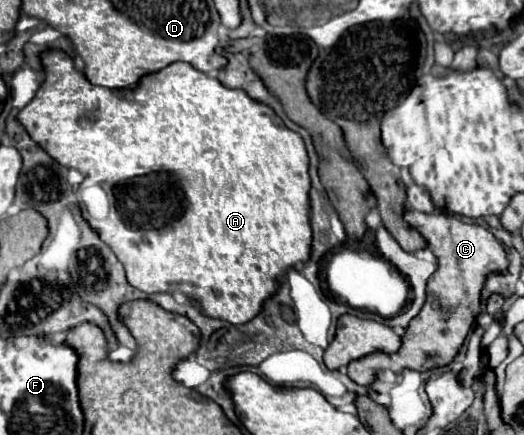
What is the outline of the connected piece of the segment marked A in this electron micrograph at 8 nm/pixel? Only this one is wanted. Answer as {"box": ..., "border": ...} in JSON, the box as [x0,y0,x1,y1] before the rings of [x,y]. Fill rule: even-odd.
{"box":[17,50,313,324],"border":[[[49,50],[43,54],[45,64],[45,82],[37,90],[31,104],[27,104],[17,120],[27,128],[31,138],[59,164],[67,168],[77,168],[85,180],[83,188],[91,184],[99,184],[109,198],[109,214],[107,218],[99,220],[97,224],[91,224],[101,240],[115,252],[119,262],[127,270],[127,280],[131,286],[139,288],[147,294],[157,292],[169,292],[175,294],[185,292],[193,300],[201,304],[201,310],[205,316],[225,320],[229,324],[247,324],[253,320],[265,306],[265,300],[273,296],[275,282],[287,276],[291,268],[297,264],[305,264],[311,258],[311,244],[313,244],[313,230],[311,230],[311,178],[309,178],[309,156],[305,150],[303,138],[289,130],[283,120],[269,108],[267,104],[247,96],[247,92],[237,88],[223,86],[217,78],[211,78],[197,68],[193,68],[187,62],[175,62],[163,68],[163,72],[155,72],[151,76],[145,76],[139,88],[135,90],[111,90],[103,86],[95,86],[87,80],[87,76],[81,70],[75,70],[75,62],[61,50]]]}

